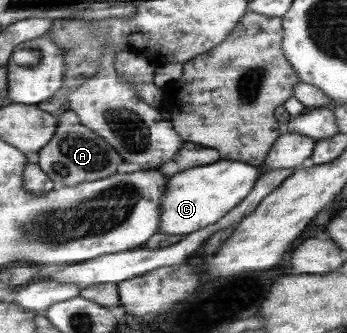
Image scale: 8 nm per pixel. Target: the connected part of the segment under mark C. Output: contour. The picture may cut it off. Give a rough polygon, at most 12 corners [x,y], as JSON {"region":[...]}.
{"region":[[217,161],[167,177],[161,233],[225,217],[261,173]]}

